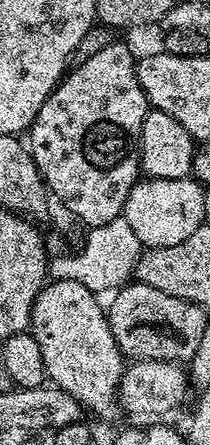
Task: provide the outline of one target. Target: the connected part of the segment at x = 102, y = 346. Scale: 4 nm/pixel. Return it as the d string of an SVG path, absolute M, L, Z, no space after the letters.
M53 280L37 295L29 326L43 353L46 377L71 394L84 409L90 408L99 419L109 420L119 412L117 391L127 360L111 334L106 309L97 300L98 293L79 282Z

